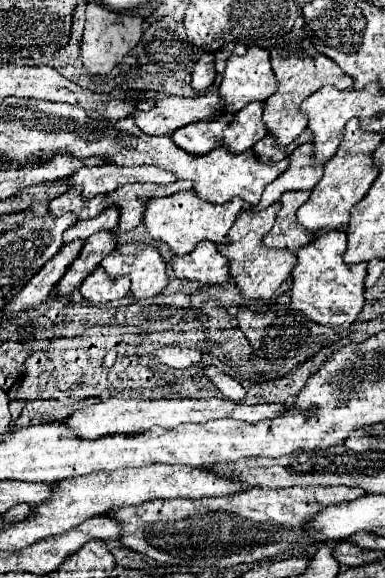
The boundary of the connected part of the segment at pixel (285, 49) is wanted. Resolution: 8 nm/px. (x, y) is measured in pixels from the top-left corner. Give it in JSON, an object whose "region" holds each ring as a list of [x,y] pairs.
{"region":[[[293,29],[289,36],[281,36],[273,46],[269,48],[271,52],[271,64],[273,72],[277,76],[279,88],[273,96],[265,100],[265,112],[263,112],[263,122],[269,128],[269,134],[277,136],[279,146],[289,146],[305,128],[307,128],[307,116],[299,110],[301,102],[309,98],[313,92],[323,88],[325,84],[333,84],[335,88],[351,88],[353,78],[343,74],[341,68],[327,56],[319,54],[303,29]]]}

